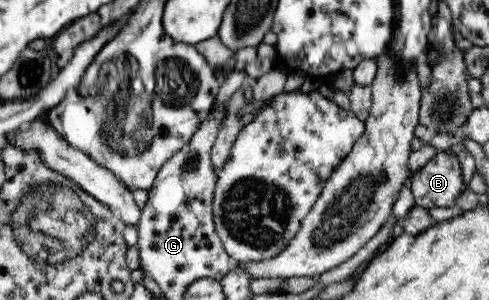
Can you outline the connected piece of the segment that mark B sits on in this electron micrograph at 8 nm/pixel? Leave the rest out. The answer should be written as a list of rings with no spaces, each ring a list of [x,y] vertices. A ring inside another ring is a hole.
[[[439,151],[427,164],[414,171],[408,181],[408,187],[411,189],[417,205],[427,209],[453,208],[457,204],[459,194],[467,188],[463,181],[463,172],[461,171],[461,162],[457,155],[448,151]]]

